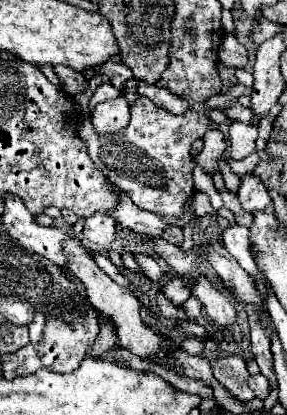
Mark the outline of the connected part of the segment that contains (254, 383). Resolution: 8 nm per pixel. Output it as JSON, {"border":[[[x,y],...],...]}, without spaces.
{"border":[[[256,375],[256,377],[250,377],[250,389],[256,393],[256,397],[260,399],[266,399],[270,395],[270,383],[264,375]]]}

